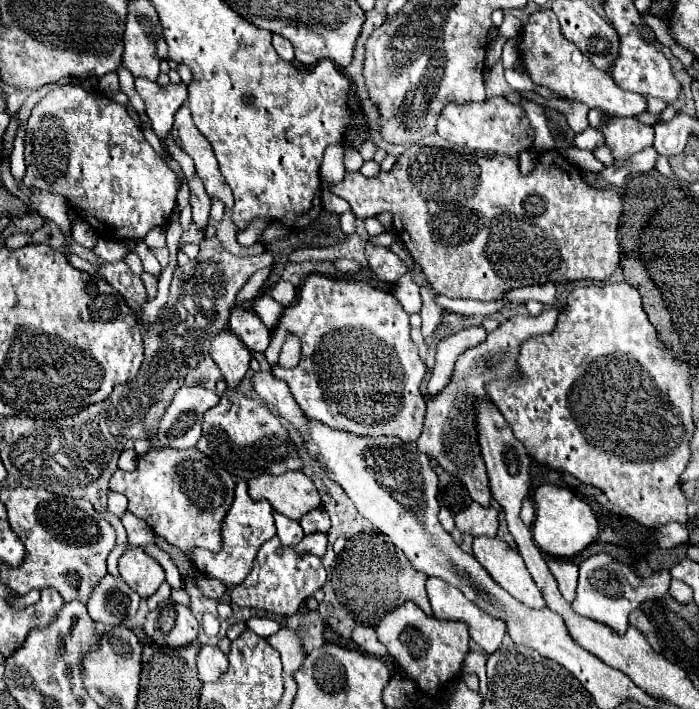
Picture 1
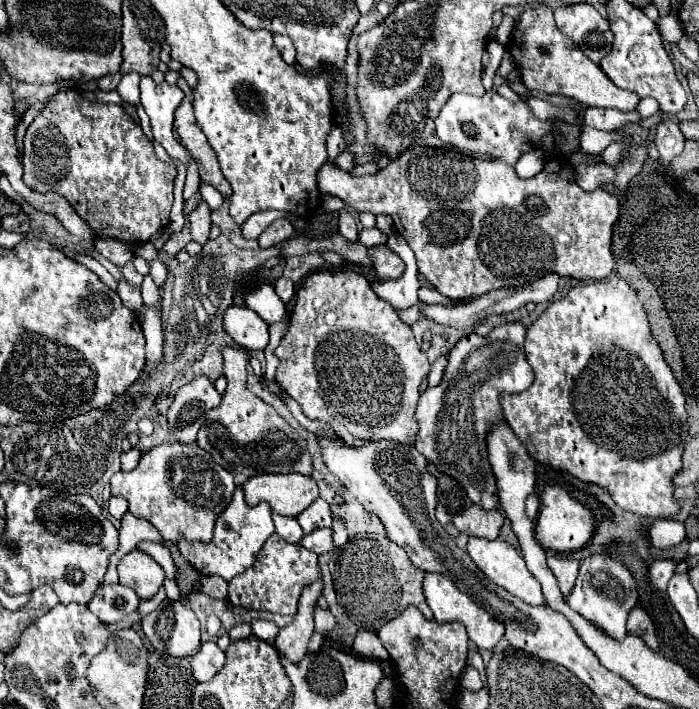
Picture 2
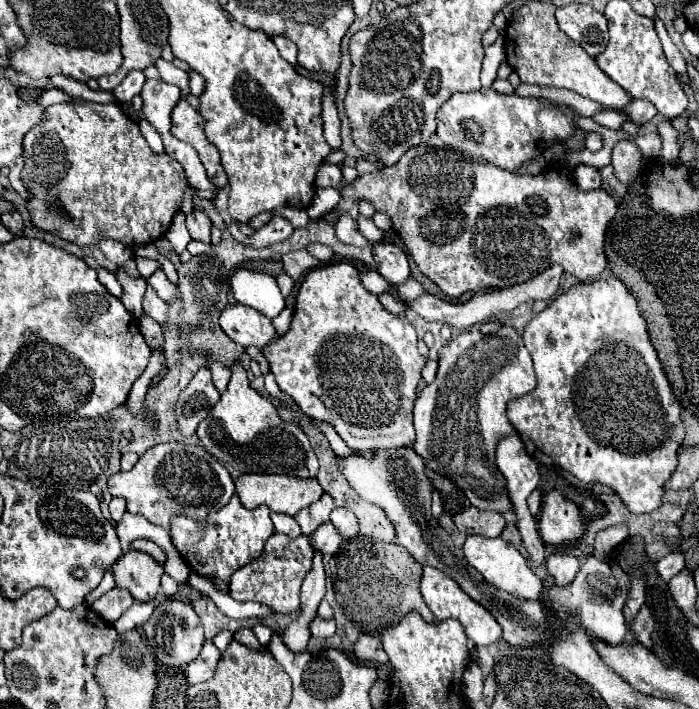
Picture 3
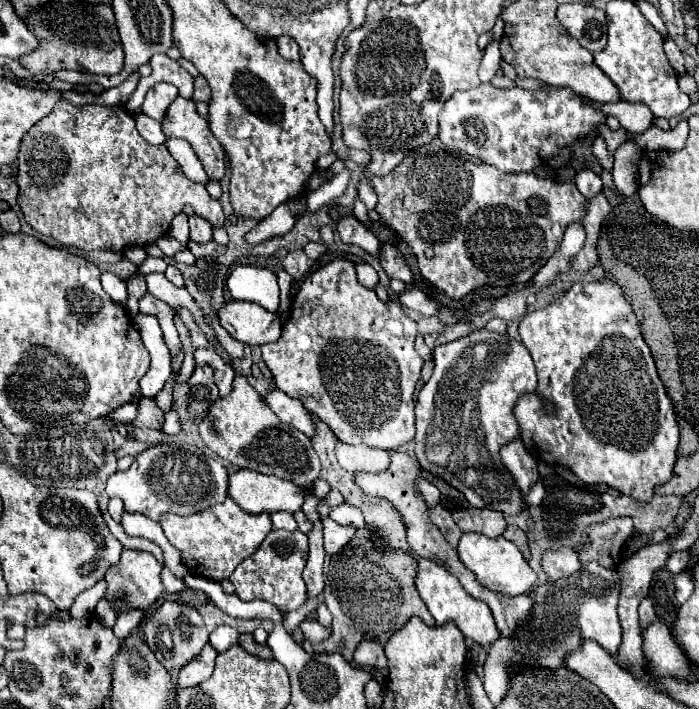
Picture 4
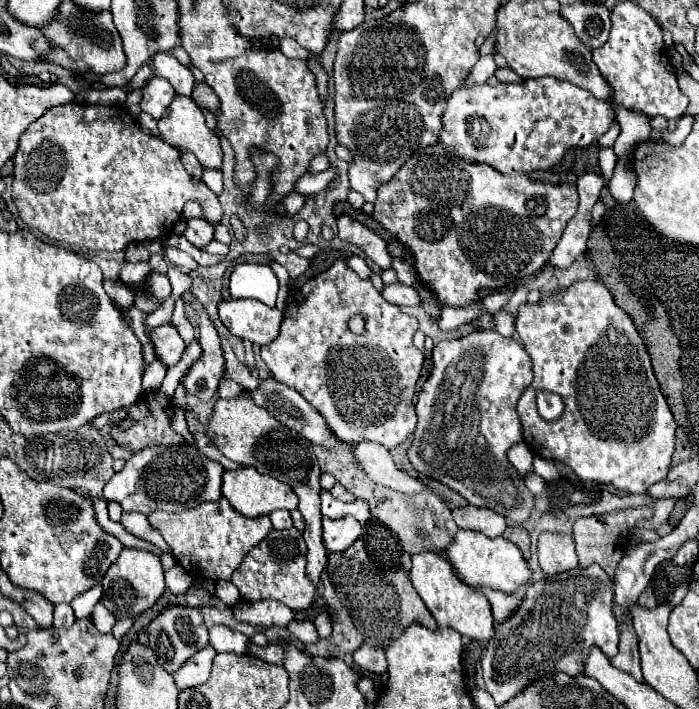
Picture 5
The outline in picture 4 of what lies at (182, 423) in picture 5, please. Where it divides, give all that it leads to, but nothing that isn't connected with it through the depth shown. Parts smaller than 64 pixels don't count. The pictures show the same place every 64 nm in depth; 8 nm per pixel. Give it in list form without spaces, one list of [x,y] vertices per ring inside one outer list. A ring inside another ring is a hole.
[[[170,410],[164,415],[164,424],[162,431],[169,435],[178,434],[182,430],[181,420],[175,410]]]

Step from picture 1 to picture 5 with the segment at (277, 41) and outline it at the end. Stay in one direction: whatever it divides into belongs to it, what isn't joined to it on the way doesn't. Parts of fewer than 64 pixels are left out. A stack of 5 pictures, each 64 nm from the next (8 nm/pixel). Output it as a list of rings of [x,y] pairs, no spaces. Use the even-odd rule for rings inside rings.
[[[286,38],[286,40],[282,40],[280,42],[280,50],[288,56],[288,58],[308,58],[308,50],[306,48],[302,48],[296,40],[292,40],[292,38]]]

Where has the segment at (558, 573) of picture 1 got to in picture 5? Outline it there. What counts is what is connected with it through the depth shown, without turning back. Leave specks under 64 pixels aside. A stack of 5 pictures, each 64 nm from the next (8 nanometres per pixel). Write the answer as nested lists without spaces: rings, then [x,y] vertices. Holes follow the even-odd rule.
[[[544,532],[538,540],[538,560],[546,576],[578,568],[574,540],[564,534]]]

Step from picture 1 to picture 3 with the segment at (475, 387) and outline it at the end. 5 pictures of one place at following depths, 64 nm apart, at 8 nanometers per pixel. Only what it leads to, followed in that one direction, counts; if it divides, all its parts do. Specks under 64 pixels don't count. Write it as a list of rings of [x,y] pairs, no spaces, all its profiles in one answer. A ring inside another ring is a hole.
[[[502,326],[496,334],[482,334],[476,328],[462,332],[448,346],[440,348],[436,378],[416,398],[416,454],[424,458],[426,468],[462,488],[478,510],[510,512],[512,502],[508,500],[504,476],[496,468],[494,454],[496,444],[516,432],[506,416],[508,402],[534,388],[532,358],[514,328]]]

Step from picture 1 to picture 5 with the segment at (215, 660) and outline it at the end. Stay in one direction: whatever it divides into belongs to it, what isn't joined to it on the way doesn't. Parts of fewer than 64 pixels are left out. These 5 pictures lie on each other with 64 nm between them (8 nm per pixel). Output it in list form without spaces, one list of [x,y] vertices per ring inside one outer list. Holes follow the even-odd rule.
[[[210,646],[196,652],[196,656],[192,656],[192,660],[188,660],[188,664],[184,664],[184,668],[180,668],[174,674],[178,690],[194,688],[194,686],[206,682],[208,676],[210,676],[210,670],[212,670],[214,656],[216,656],[216,650],[210,648]]]

